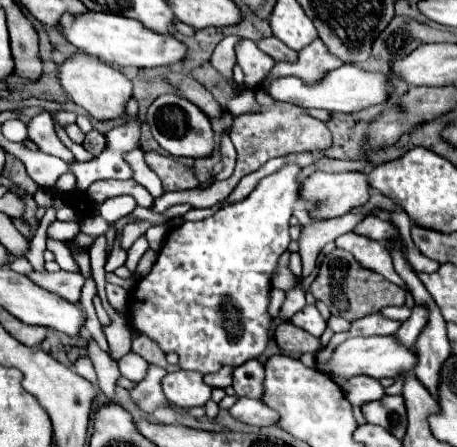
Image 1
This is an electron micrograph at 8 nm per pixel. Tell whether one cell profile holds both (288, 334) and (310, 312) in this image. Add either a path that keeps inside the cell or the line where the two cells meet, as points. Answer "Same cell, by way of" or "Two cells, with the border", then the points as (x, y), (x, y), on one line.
Two cells, with the border (290, 321), (295, 326), (300, 326), (304, 331), (309, 332), (309, 334), (312, 334), (314, 337), (320, 338)

